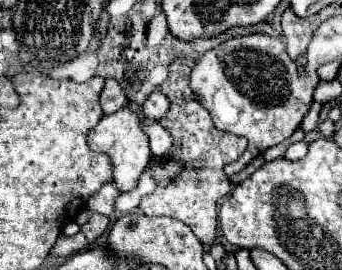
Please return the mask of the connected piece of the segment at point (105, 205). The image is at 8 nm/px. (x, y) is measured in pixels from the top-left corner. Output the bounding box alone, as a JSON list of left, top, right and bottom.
[76,183,120,225]

